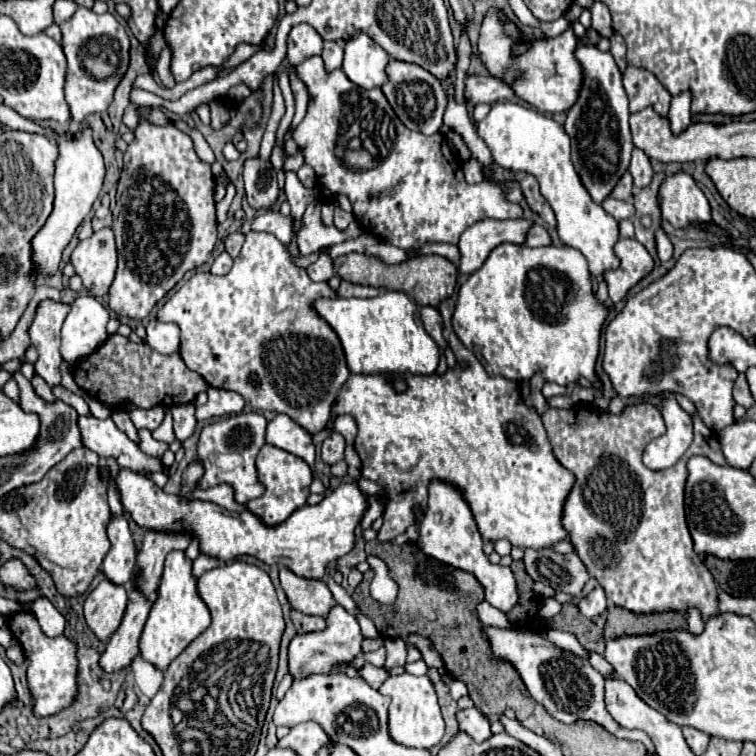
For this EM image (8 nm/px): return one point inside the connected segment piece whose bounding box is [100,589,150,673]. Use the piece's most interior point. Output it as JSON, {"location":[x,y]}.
{"location":[123,646]}

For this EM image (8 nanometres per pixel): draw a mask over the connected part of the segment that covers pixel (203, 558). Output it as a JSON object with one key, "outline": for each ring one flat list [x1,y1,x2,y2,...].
{"outline":[[200,555,200,557,194,561,194,565,192,565,192,575,198,579,204,571,210,571,210,569,214,569,214,567,218,567,218,565,220,565,218,559,208,557,208,555]]}

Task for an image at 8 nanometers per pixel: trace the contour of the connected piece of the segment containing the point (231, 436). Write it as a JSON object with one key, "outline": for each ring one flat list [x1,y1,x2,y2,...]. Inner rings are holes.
{"outline":[[238,413,220,419,216,423,204,425,196,447,196,457,194,457,194,461,198,461,204,467,204,475,200,477,198,485,202,489,208,489,226,483,232,487,234,501,240,505,248,503,250,499,262,497,266,487,258,479,256,455,266,443,264,435,266,435,266,419,262,413]]}

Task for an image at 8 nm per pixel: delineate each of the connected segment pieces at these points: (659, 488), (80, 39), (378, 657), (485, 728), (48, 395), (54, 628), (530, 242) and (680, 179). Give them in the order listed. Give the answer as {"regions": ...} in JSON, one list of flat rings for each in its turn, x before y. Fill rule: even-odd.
{"regions":[[[652,403,628,405,622,415,614,415,608,411,602,413,586,405,578,405,568,411,548,409,542,415,542,423,556,459,576,477,576,483,564,503,562,527,568,531,568,541,574,545,574,551,586,565,586,571,604,587,608,601,634,613,654,613,670,609,686,611,688,605,694,605,702,611,704,619,716,615,716,581,700,561,700,557,694,553,684,513,684,483,688,477,686,461,692,455,704,455,716,465,726,465,726,457,722,455,716,433,712,433,712,429,704,425,700,415,694,415,694,447,690,447,690,451,686,451,686,455,674,467,664,471,652,471,642,463,644,447,664,433,664,419]],[[78,7,74,17,60,25,62,49,68,59,66,75,66,101,74,123,80,123,86,115,104,111,112,103,116,85,128,67,130,39,126,29,110,15,96,15,92,9]],[[380,647,378,651,358,655,352,663,354,663,356,667,360,667,362,663,372,663,372,665,376,665,376,667,382,667,382,665,384,665,384,661,386,661,386,649,384,649,384,647]],[[472,707,472,709,458,709,456,721,458,721,460,731,468,733,476,741,486,741,492,735,490,733,490,723,484,719,484,715,476,707]],[[34,373,34,377,30,379,30,383,32,383,32,387,34,387,34,391,36,391,36,395,38,395,40,399,44,399,44,401,48,401,48,403,54,403,54,401,56,401,56,397,54,397,54,393,52,393,52,387,50,387,38,373]],[[40,597,38,601,34,601,30,607,30,613,36,617,44,635,58,637,64,633,64,617,56,611,56,607,48,599]],[[540,225,530,227,530,231,526,233,526,241,524,241,524,245,528,245,528,247,540,247,540,245,550,245,550,243,552,243,550,235]],[[690,173,668,175,658,189,662,217,672,227,690,227,690,221,710,221,710,205]]]}

